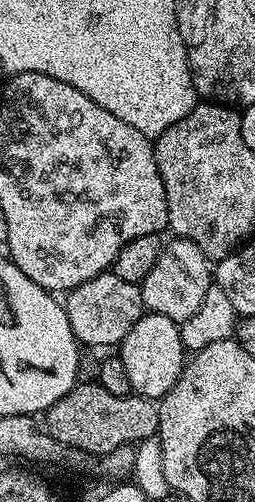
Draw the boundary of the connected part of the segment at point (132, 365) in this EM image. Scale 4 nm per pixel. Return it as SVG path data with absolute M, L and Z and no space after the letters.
M145 313L126 332L126 336L120 341L118 357L122 360L126 373L130 375L132 393L139 394L142 398L159 400L174 388L174 384L180 379L184 371L186 361L186 349L180 335L180 327L170 316L158 316L157 314Z

